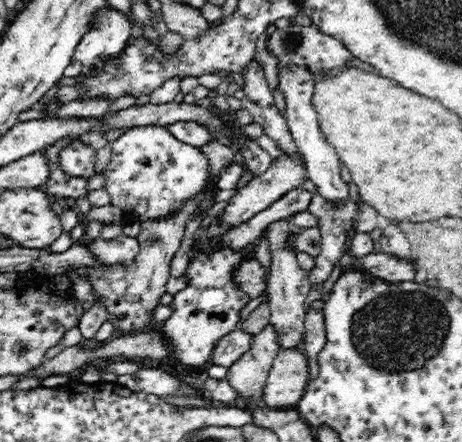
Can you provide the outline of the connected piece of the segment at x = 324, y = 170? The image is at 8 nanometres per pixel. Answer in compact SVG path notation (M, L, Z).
M289 69L285 73L279 73L279 87L286 100L286 112L284 114L289 129L306 162L306 178L315 184L318 194L321 196L331 200L345 200L349 197L349 189L339 175L342 166L341 160L335 149L331 147L331 144L325 139L321 130L319 130L315 108L309 102L314 83L314 76L312 74L312 72L305 71L305 69Z

